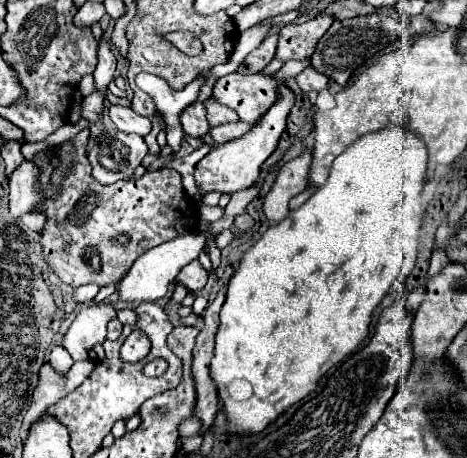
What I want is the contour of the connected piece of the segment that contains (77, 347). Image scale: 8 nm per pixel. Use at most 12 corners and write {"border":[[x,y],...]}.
{"border":[[116,302],[82,308],[62,338],[72,360],[106,340]]}

